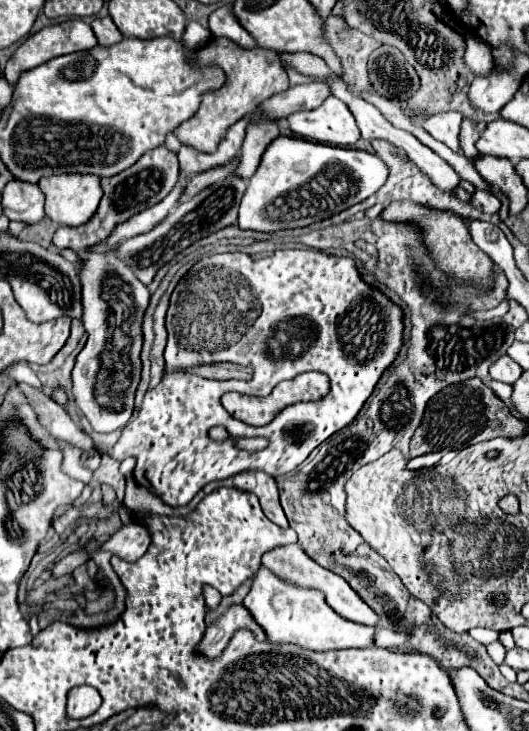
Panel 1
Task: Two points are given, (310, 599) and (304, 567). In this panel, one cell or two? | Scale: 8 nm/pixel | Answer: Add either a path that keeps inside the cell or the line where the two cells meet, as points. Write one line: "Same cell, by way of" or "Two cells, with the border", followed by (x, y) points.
Two cells, with the border (278, 577), (286, 582), (298, 585), (300, 588), (318, 589), (325, 596), (330, 608), (333, 608), (335, 612)

